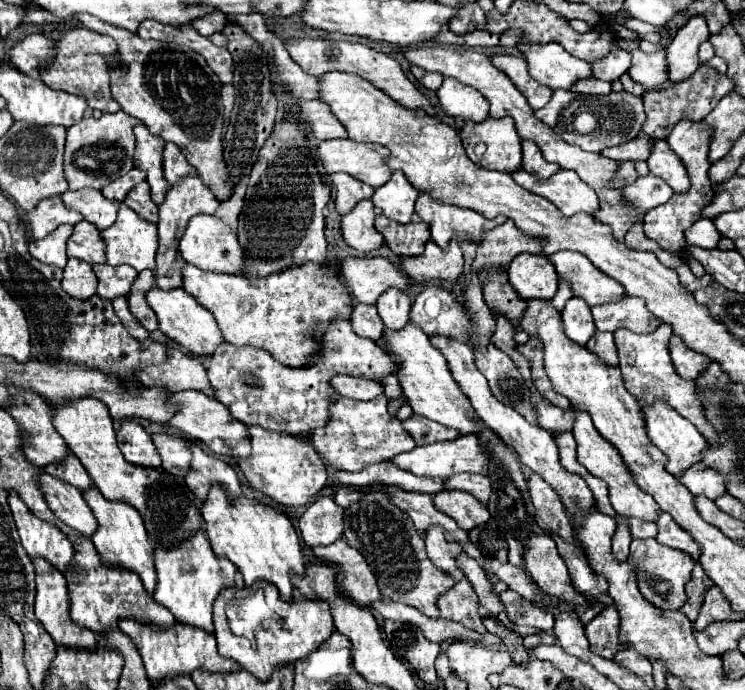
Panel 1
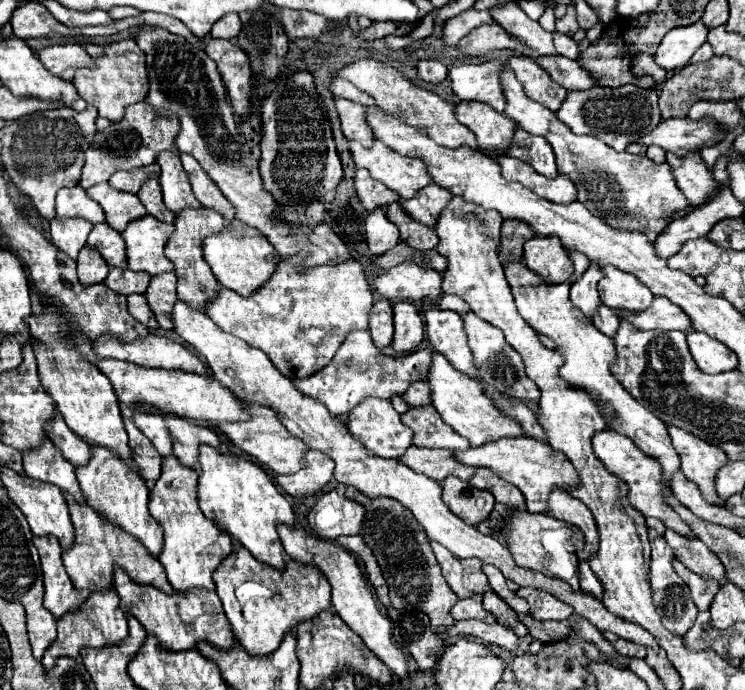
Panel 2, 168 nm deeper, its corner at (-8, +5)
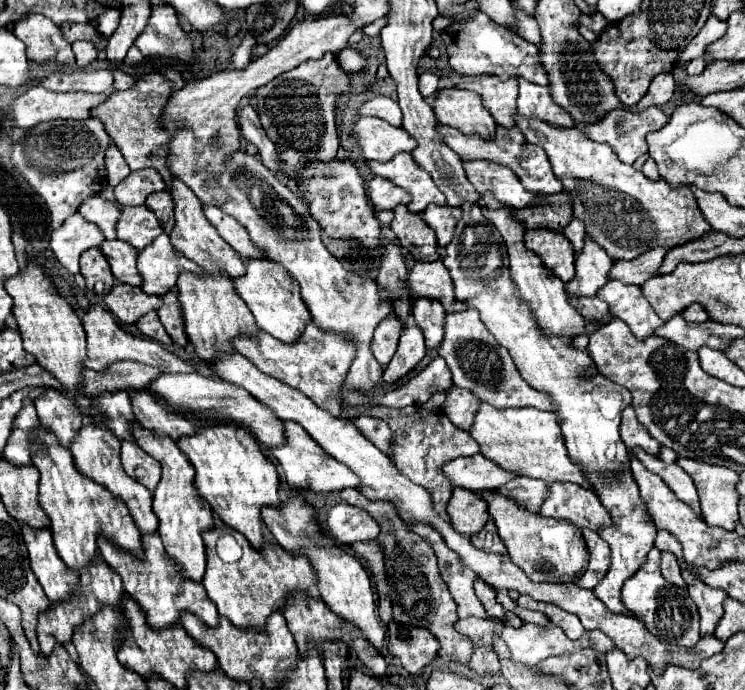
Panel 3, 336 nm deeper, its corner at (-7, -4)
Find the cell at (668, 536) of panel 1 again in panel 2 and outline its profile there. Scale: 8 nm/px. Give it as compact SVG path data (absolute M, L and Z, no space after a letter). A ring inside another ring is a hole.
M666 529L664 539L668 541L668 545L672 545L672 549L676 551L676 557L694 573L702 575L702 577L714 577L720 585L726 583L724 579L724 565L720 563L720 559L716 557L716 553L712 553L704 541L700 537L684 537L672 529Z

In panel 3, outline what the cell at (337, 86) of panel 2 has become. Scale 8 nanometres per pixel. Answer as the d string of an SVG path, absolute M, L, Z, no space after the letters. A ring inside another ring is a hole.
M375 98L375 100L369 100L367 104L363 104L359 108L359 114L361 116L375 116L375 118L381 118L393 126L401 126L401 108L395 100L391 98Z

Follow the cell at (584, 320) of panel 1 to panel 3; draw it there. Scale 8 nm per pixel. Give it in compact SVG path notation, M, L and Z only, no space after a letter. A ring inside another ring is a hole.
M585 234L583 250L579 252L575 260L575 276L565 284L567 294L571 296L595 296L603 284L609 280L609 270L613 266L613 260L607 256L607 252L595 244L595 240Z

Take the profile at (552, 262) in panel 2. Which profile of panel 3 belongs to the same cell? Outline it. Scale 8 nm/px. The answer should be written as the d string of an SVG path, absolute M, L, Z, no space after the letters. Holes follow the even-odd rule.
M547 228L527 230L525 244L543 260L543 264L555 276L559 276L563 282L571 280L571 276L575 274L575 250L573 244L561 232Z

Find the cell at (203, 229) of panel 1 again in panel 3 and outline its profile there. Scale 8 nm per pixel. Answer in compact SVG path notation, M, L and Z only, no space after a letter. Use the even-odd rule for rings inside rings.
M245 260L245 268L247 274L235 278L235 290L253 312L259 328L283 344L297 342L305 326L311 322L311 314L299 294L299 284L281 264L273 260Z

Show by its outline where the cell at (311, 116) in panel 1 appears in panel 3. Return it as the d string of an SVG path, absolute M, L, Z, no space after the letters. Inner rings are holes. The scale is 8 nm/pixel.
M361 116L355 122L353 132L357 134L357 140L363 148L363 156L367 160L387 162L395 154L411 152L417 146L417 142L403 128L395 128L371 116Z

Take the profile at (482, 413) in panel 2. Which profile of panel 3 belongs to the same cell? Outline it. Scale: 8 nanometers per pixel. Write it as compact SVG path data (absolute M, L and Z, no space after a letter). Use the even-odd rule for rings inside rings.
M483 402L469 434L481 446L481 454L505 470L511 470L529 478L541 478L547 484L573 482L591 490L593 486L585 478L583 470L567 456L559 420L561 418L553 412L543 412L535 408L497 410L497 408L491 408L491 404Z

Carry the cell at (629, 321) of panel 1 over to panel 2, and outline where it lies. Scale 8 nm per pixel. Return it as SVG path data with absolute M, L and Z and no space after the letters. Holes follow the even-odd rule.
M654 297L652 305L644 311L626 311L626 309L614 309L618 319L626 319L638 329L660 329L660 331L692 331L692 325L688 323L688 317L684 317L684 311L680 307L672 305L666 297Z

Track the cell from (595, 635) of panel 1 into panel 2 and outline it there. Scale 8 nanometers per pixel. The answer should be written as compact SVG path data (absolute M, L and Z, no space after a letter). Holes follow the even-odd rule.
M606 633L604 637L608 637L608 639L612 641L612 645L616 647L616 651L618 651L620 655L628 655L628 657L640 657L640 659L644 659L644 655L646 655L646 647L642 647L642 645L636 645L636 643L624 641L624 639L614 637L614 635L610 635L610 633Z

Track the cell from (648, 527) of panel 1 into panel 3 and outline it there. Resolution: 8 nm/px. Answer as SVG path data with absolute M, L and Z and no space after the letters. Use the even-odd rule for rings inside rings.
M657 530L657 538L655 538L655 546L663 552L673 552L677 556L677 560L681 562L683 560L683 550L681 550L681 544L677 542L677 538L667 532L667 530Z

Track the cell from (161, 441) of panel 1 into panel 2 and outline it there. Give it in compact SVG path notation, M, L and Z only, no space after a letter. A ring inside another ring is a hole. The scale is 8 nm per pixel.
M134 411L134 423L142 429L142 433L152 441L152 445L158 449L158 453L166 459L172 455L172 437L164 423L162 415L152 415L144 411Z

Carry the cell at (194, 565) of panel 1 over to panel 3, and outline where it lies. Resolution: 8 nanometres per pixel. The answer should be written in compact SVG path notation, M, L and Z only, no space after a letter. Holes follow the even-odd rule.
M139 422L131 424L131 432L135 444L139 444L149 456L153 456L161 464L161 482L153 492L153 512L159 518L159 534L165 552L183 566L183 576L201 582L205 574L205 544L201 532L213 528L213 514L211 506L199 496L195 488L195 468L179 452L177 444L173 444L171 438L147 432L147 428L143 428Z

